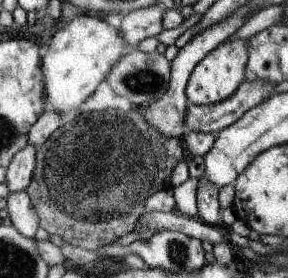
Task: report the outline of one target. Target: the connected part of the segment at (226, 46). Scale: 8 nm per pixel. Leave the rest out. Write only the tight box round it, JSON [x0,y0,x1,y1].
[184,39,248,105]

